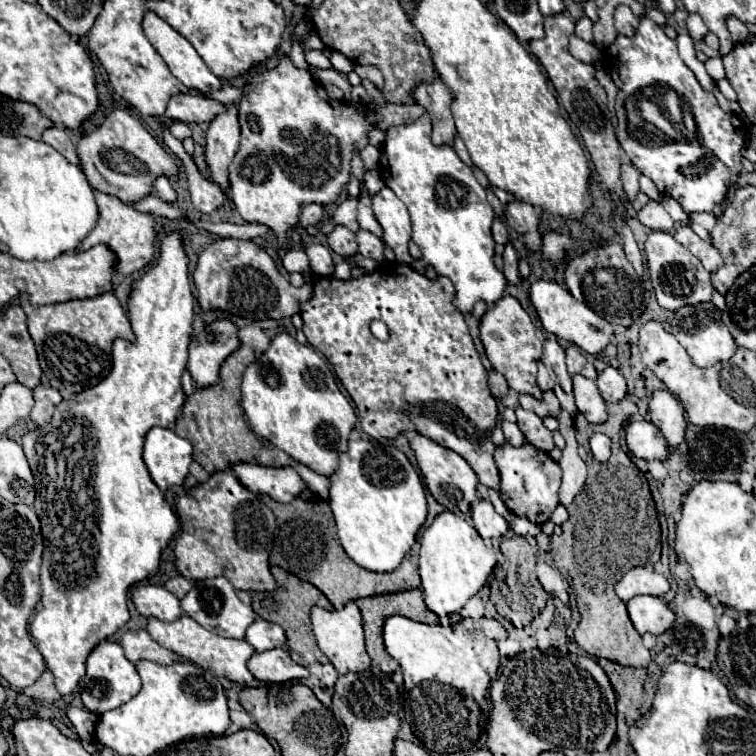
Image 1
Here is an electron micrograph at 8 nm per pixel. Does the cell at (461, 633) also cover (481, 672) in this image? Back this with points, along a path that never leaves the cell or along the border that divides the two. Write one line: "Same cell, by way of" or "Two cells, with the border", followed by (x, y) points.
Same cell, by way of (479, 671)

